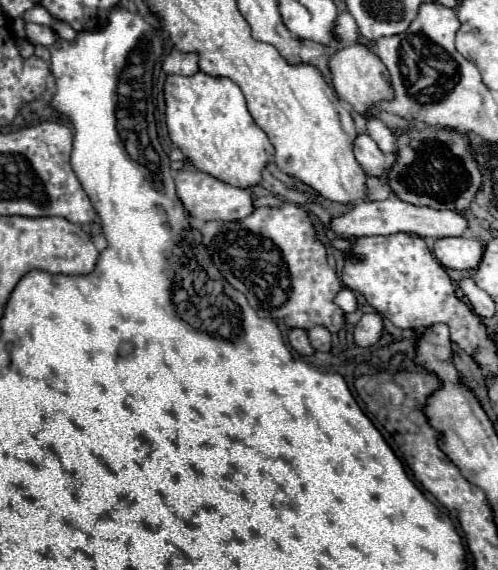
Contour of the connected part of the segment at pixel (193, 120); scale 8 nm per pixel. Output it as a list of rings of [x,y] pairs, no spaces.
[[[196,72],[192,76],[168,74],[164,84],[164,100],[166,100],[166,126],[170,140],[184,152],[184,156],[200,170],[222,182],[240,188],[254,188],[260,182],[260,174],[268,160],[272,160],[274,146],[270,144],[266,132],[254,122],[246,108],[246,100],[240,88],[224,76],[208,76],[204,72]]]

